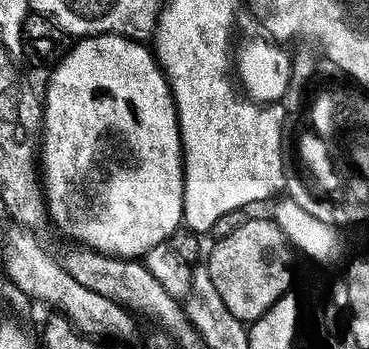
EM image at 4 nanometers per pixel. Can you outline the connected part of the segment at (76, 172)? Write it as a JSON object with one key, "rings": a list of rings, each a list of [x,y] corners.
{"rings":[[[107,30],[101,34],[86,34],[79,44],[71,43],[63,57],[53,65],[50,81],[46,84],[46,101],[42,104],[42,148],[40,144],[40,179],[46,197],[48,216],[55,220],[64,231],[79,245],[85,246],[91,253],[115,258],[142,258],[154,248],[163,247],[166,239],[183,223],[182,195],[186,177],[182,167],[182,139],[178,129],[178,111],[174,105],[174,96],[170,92],[170,83],[162,72],[153,51],[146,48],[137,39],[125,34],[119,36]]]}

